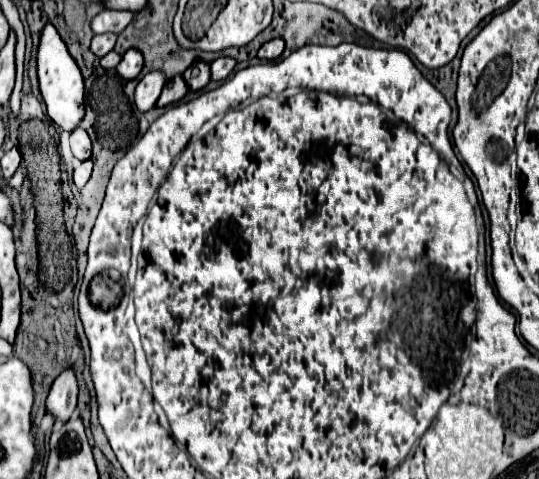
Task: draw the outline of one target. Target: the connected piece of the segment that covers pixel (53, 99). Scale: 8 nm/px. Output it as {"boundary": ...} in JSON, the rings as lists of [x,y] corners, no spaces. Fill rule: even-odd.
{"boundary":[[[46,23],[40,33],[36,69],[38,69],[38,85],[40,85],[40,93],[42,93],[42,101],[46,105],[48,117],[64,131],[76,129],[84,117],[84,79],[76,61],[70,57],[64,41],[60,39],[52,23]]]}

